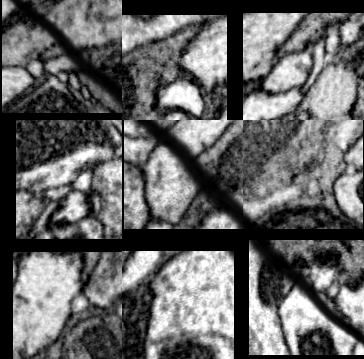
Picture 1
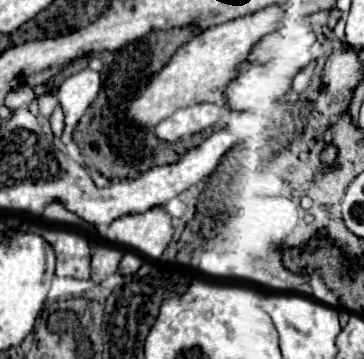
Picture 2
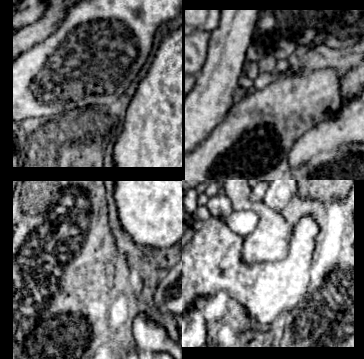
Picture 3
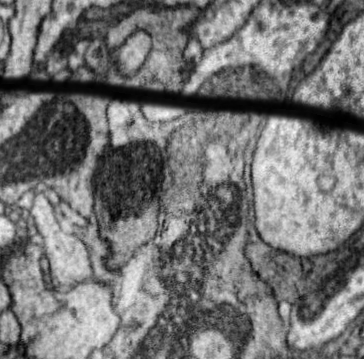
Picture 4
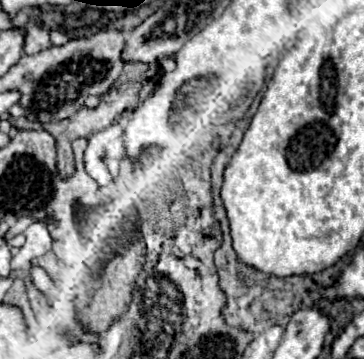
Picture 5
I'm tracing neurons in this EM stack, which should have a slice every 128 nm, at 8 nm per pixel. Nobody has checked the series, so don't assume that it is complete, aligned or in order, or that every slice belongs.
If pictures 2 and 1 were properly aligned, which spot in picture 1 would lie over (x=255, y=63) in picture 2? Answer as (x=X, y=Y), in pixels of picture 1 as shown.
(x=249, y=67)

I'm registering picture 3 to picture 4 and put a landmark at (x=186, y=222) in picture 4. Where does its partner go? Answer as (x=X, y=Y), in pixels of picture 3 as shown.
(x=33, y=222)

